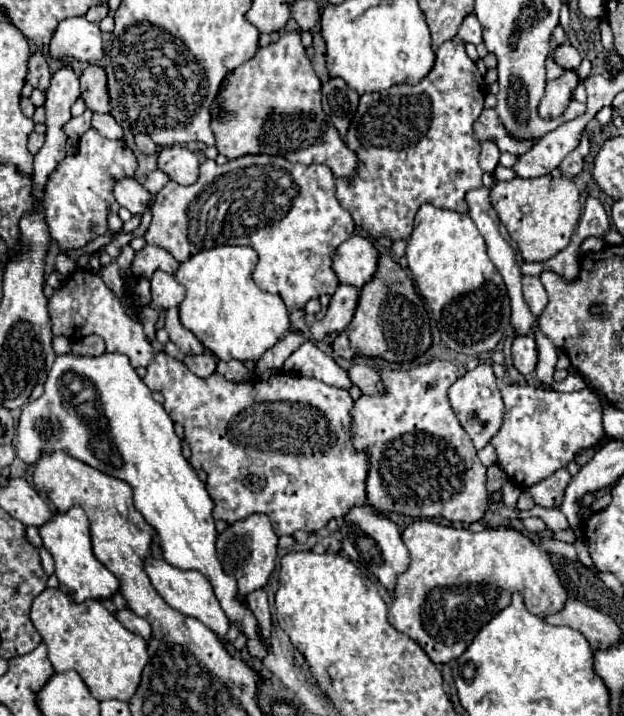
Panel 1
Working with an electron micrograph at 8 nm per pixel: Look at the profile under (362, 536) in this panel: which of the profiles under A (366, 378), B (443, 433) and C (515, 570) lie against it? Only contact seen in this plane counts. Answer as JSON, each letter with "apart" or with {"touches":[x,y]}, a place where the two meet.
{"A":"apart","B":{"touches":[373,508]},"C":{"touches":[408,564]}}

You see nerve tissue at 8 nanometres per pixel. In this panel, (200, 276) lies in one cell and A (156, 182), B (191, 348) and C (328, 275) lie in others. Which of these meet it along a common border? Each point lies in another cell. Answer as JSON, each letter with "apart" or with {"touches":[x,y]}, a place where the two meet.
{"A":"apart","B":{"touches":[190,330]},"C":{"touches":[251,273]}}

